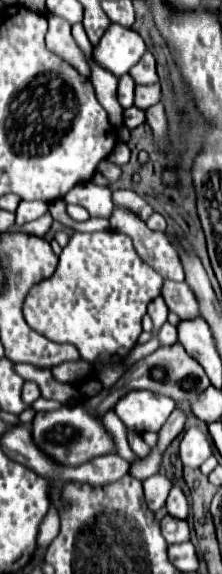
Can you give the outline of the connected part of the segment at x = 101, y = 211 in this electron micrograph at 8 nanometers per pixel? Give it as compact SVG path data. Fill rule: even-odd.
M92 181L76 185L72 191L68 191L64 201L66 203L78 203L78 205L86 207L92 217L110 217L112 207L114 207L110 187L96 185Z

